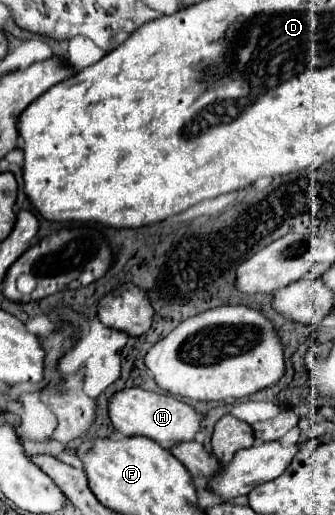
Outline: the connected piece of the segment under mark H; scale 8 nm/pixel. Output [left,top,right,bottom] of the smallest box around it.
[109,388,201,450]

